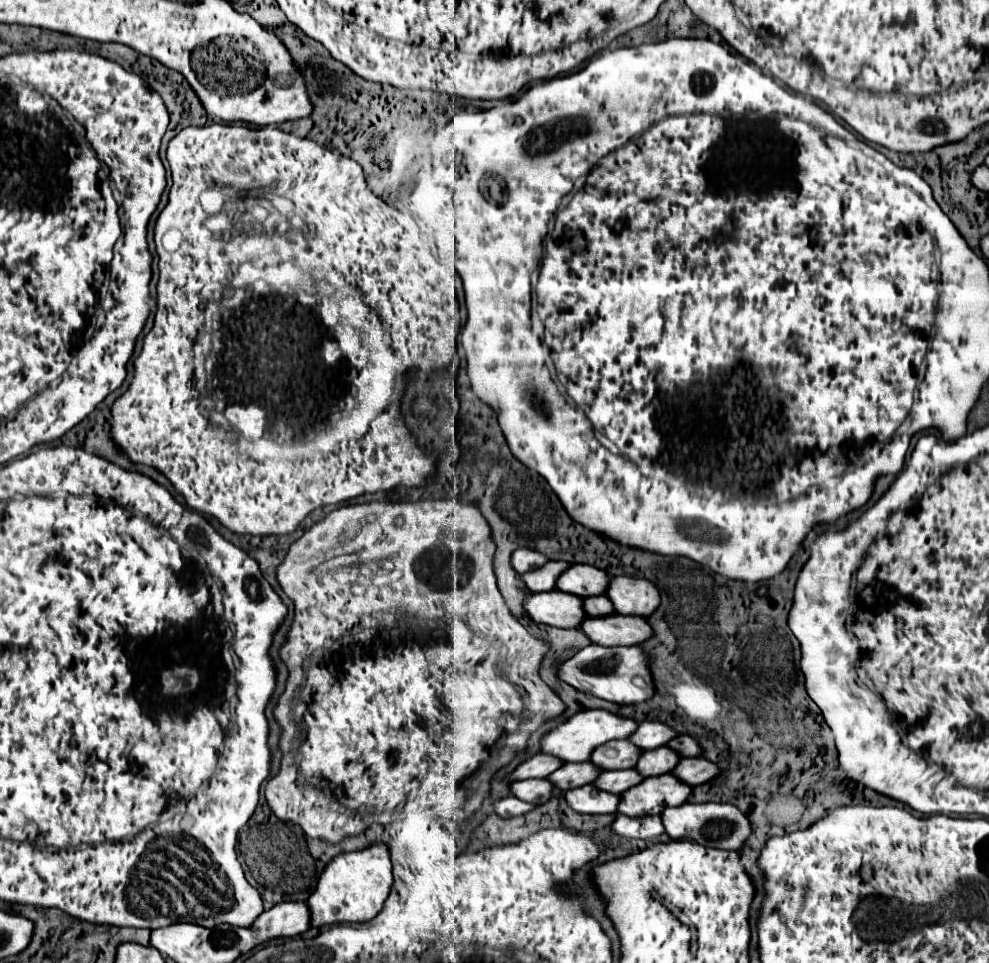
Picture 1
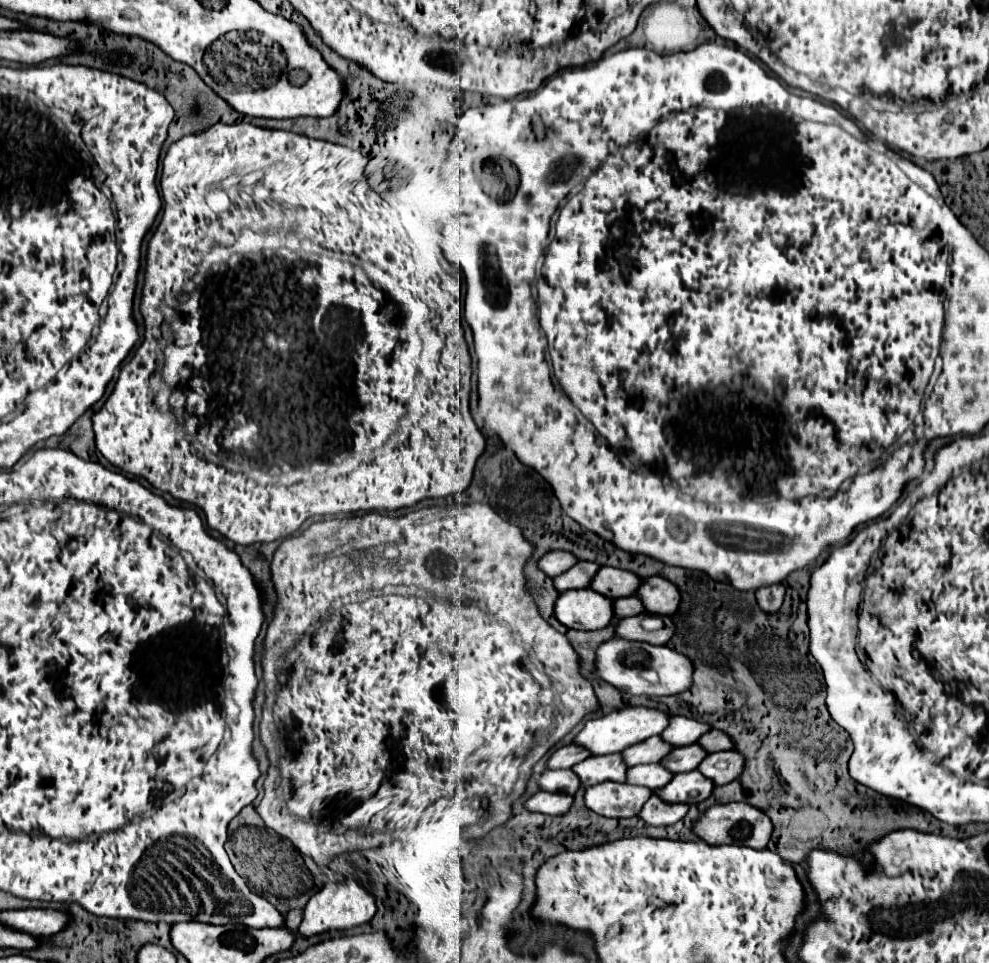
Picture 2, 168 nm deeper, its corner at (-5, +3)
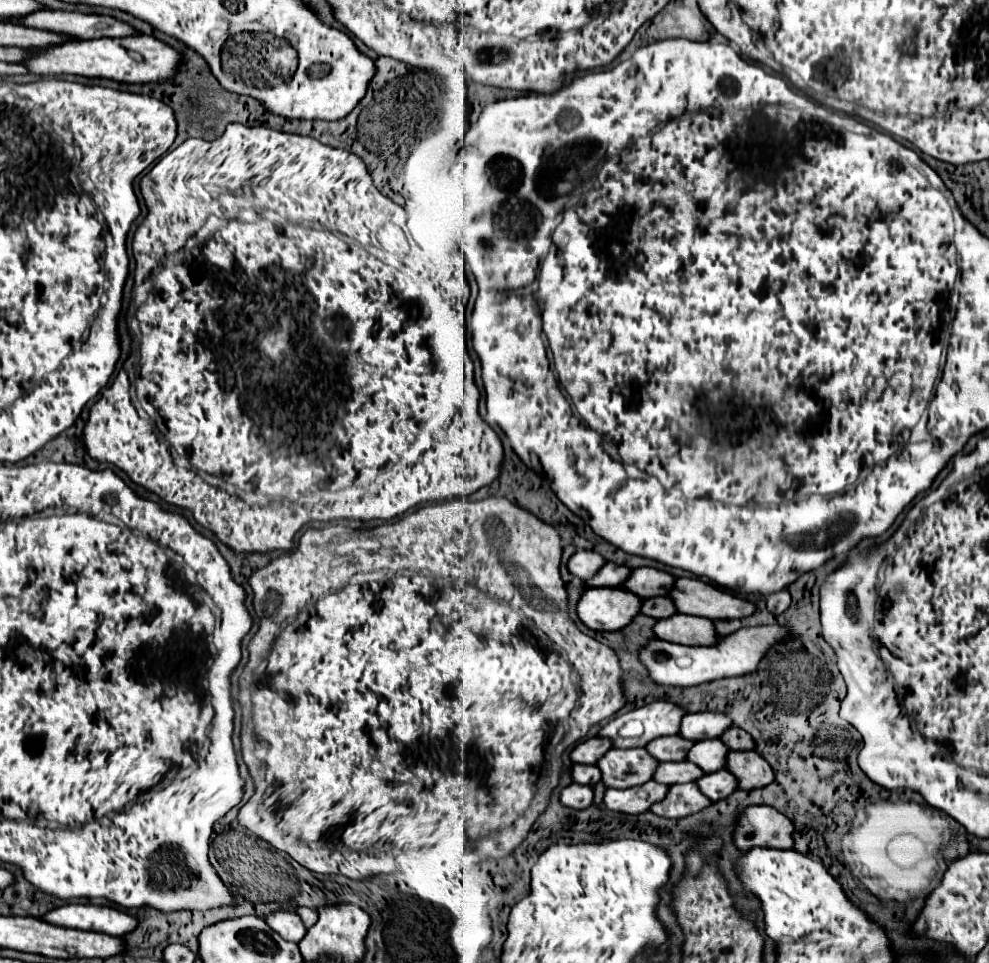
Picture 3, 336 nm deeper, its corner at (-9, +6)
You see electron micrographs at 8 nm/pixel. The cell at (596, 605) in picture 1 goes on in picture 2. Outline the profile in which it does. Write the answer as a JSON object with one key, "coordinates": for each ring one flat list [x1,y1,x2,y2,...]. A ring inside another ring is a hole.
{"coordinates":[[630,596,630,598,618,598,614,600,614,612,616,618,630,618,630,616,638,616,644,614,646,610,642,608,642,600,638,600,638,596]]}

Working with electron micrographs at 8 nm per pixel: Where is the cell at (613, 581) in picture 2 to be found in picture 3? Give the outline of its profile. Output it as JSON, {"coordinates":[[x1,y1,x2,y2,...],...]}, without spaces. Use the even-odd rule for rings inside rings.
{"coordinates":[[640,567,632,569,630,577,620,587,630,593,636,593,638,597,654,597,654,595,666,595,666,589,670,589,672,583,674,577,670,573,652,567]]}

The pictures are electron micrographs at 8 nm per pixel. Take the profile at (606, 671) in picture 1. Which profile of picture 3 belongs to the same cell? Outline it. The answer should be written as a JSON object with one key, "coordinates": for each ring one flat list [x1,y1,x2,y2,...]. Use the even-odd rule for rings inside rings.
{"coordinates":[[776,625,776,627,746,627,732,635,722,637,720,643,710,647,688,647,662,639,652,639,640,649,638,659,648,671,650,681,654,681,656,685,694,687,714,679,738,677,754,671,758,667,758,661,762,659,762,653,766,653,766,649,774,641,782,641,782,637,786,637,786,629,778,629]]}

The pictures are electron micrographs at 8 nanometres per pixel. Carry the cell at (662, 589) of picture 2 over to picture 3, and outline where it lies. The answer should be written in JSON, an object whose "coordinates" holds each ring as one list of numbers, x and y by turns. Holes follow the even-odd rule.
{"coordinates":[[676,579,670,599,678,613,700,615,708,619,742,619,754,613,754,603,734,597,700,579]]}

